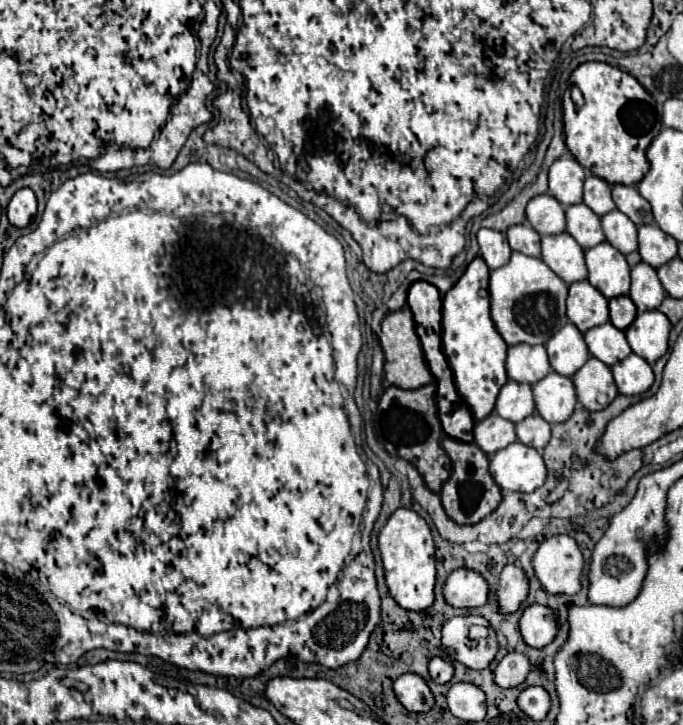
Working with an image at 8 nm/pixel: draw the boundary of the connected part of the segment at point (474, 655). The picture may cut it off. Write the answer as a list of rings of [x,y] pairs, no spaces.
[[[460,615],[448,619],[442,627],[442,649],[452,661],[458,661],[468,669],[486,669],[496,657],[498,643],[494,637],[472,641],[468,637],[470,625],[488,627],[486,619],[478,615]]]

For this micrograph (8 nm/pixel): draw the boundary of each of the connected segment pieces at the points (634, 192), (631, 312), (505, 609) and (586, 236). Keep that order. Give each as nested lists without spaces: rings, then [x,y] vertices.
[[[614,185],[612,199],[616,203],[616,209],[622,211],[634,225],[640,227],[654,221],[650,205],[638,195],[638,189],[634,185]]]
[[[626,295],[618,297],[618,299],[610,299],[610,323],[616,329],[626,329],[634,319],[636,319],[636,307],[634,303],[630,303],[630,299]]]
[[[506,565],[500,573],[498,589],[496,589],[496,603],[498,603],[498,613],[508,615],[514,613],[520,603],[528,595],[528,581],[522,573],[520,567]]]
[[[584,203],[566,209],[566,231],[584,251],[606,239],[600,227],[600,217],[594,215]]]

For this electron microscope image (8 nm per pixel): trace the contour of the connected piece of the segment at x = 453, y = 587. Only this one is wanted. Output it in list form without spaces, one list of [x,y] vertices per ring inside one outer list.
[[[456,569],[446,577],[444,599],[450,607],[480,607],[488,599],[488,585],[482,575],[470,569]]]

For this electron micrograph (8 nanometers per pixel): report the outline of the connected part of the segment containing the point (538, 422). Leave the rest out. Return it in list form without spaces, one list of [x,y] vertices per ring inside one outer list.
[[[530,415],[516,423],[516,437],[520,443],[542,451],[550,439],[550,425],[540,415]]]

